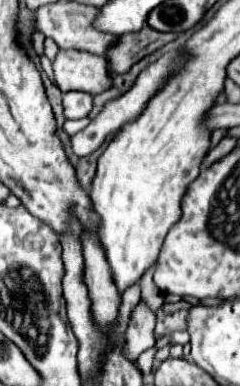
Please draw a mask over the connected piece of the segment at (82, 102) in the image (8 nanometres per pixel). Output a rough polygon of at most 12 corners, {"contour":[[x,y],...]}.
{"contour":[[68,91],[62,97],[66,119],[82,119],[92,109],[92,95]]}

